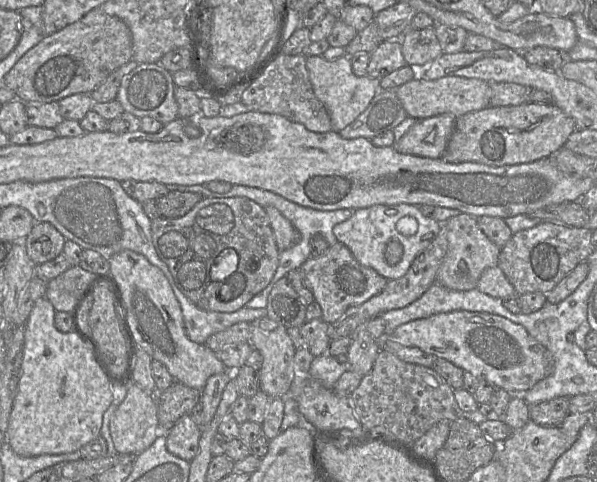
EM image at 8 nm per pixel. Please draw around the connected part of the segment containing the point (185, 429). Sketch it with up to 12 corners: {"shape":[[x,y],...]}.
{"shape":[[182,416],[167,432],[166,447],[191,462],[201,428]]}

